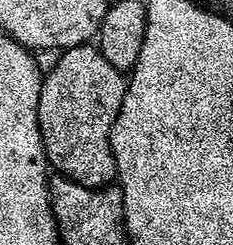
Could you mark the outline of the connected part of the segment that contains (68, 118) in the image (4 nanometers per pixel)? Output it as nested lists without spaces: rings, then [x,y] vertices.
[[[84,45],[81,47],[68,47],[58,56],[59,60],[51,67],[51,72],[42,76],[39,84],[39,104],[37,105],[37,117],[39,118],[39,132],[43,138],[43,152],[47,154],[48,164],[58,174],[69,177],[73,181],[77,181],[86,187],[106,187],[116,178],[115,173],[115,158],[113,157],[113,149],[111,148],[111,130],[115,124],[117,113],[121,109],[121,101],[123,94],[127,92],[127,84],[125,82],[124,72],[114,68],[107,60],[106,54],[102,50],[99,51],[95,45]]]

